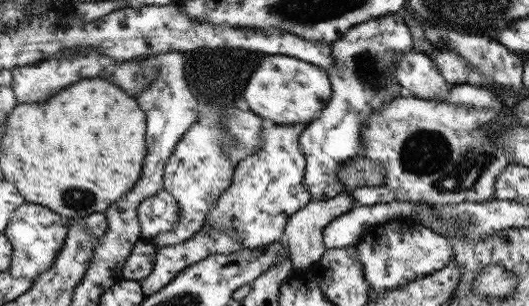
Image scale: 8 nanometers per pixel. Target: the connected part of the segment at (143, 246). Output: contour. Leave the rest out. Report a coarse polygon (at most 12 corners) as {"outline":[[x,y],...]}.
{"outline":[[138,240],[121,269],[122,278],[147,278],[156,249]]}

